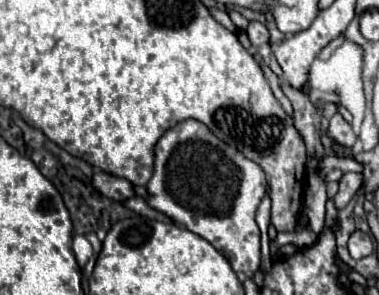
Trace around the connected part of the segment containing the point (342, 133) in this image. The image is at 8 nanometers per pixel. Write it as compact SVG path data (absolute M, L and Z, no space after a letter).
M335 113L333 117L331 117L331 125L329 125L329 137L331 139L335 139L337 143L341 143L343 147L353 147L353 143L355 143L355 133L353 133L353 129L351 129L351 125L339 115L339 113Z

